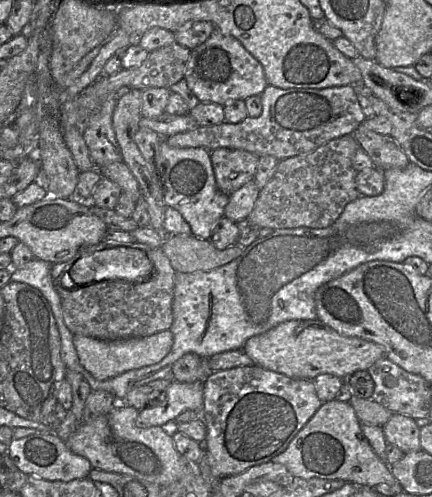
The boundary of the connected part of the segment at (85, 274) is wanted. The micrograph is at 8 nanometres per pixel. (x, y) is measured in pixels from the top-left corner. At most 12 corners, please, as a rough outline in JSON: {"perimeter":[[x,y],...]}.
{"perimeter":[[111,246],[77,259],[77,286],[141,282],[153,271],[137,248]]}

